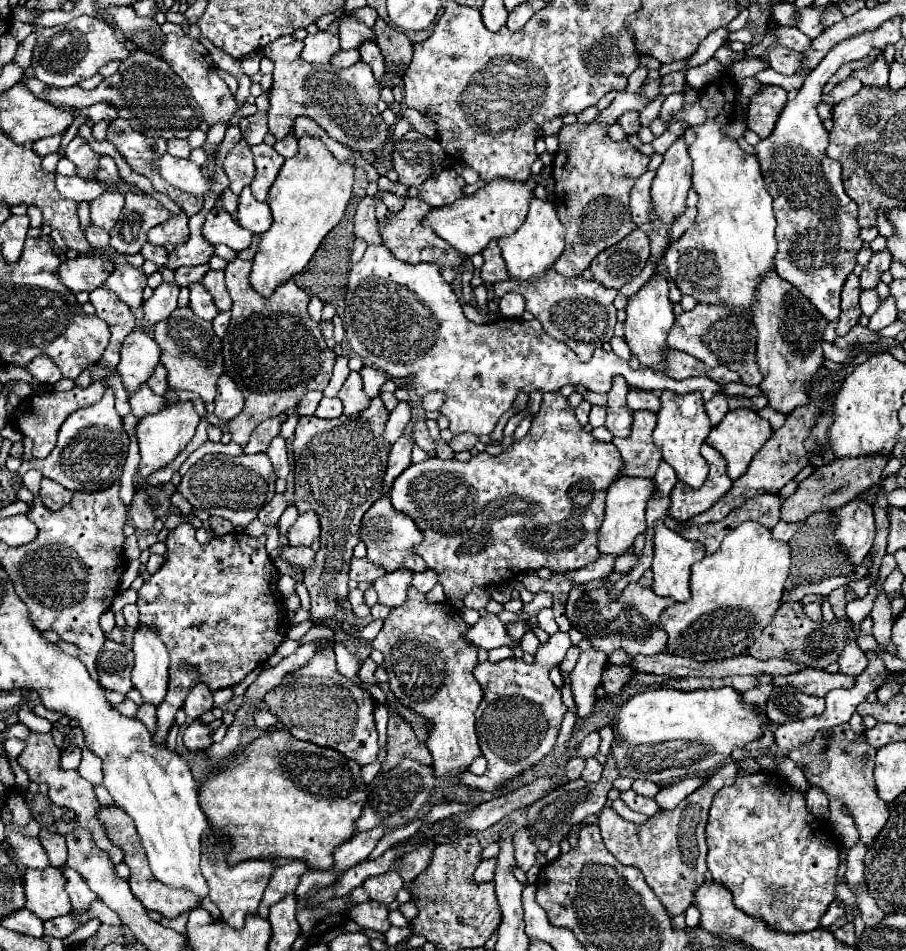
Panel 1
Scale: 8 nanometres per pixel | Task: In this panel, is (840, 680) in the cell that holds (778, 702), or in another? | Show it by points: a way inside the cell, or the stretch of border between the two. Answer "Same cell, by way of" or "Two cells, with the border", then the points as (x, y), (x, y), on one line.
Two cells, with the border (774, 686), (783, 686), (789, 684), (792, 685), (795, 689), (798, 689), (799, 691), (806, 693), (807, 695), (825, 698)

